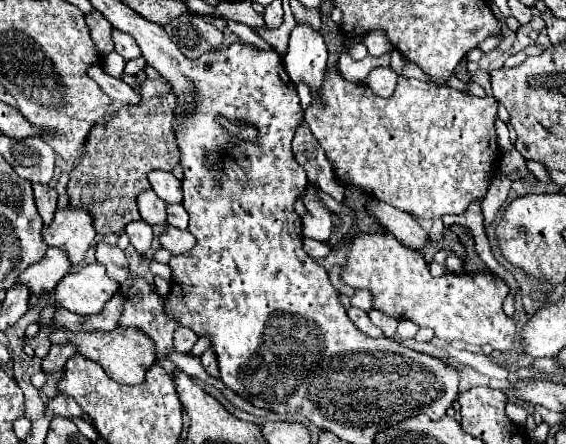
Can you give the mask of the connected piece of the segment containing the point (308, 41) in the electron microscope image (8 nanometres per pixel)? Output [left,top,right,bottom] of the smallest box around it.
[283,25,327,99]

